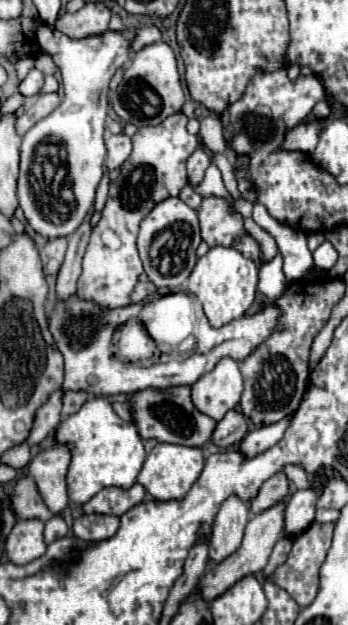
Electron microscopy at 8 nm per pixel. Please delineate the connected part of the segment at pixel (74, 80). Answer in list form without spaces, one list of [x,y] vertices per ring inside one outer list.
[[[36,23],[36,41],[44,53],[48,53],[62,73],[64,101],[44,119],[40,119],[22,139],[20,147],[20,175],[18,175],[18,203],[26,215],[30,227],[42,237],[66,237],[78,229],[86,213],[94,205],[96,187],[102,179],[102,163],[106,155],[104,147],[104,123],[108,111],[108,83],[114,71],[122,69],[132,57],[134,33],[128,31],[104,31],[100,35],[88,35],[72,39],[60,33],[54,25]]]

